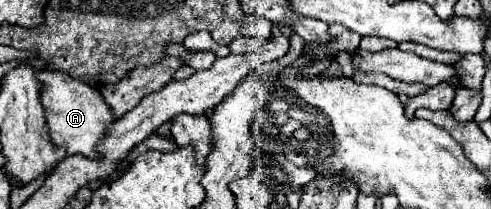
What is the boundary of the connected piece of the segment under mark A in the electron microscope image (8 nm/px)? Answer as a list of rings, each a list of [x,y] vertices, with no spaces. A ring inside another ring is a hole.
[[[39,70],[37,80],[41,82],[41,104],[45,110],[45,122],[49,128],[51,142],[55,146],[63,146],[69,154],[83,154],[87,158],[97,156],[95,144],[103,136],[103,130],[111,126],[111,108],[105,104],[101,92],[85,82],[79,82],[65,72]]]

